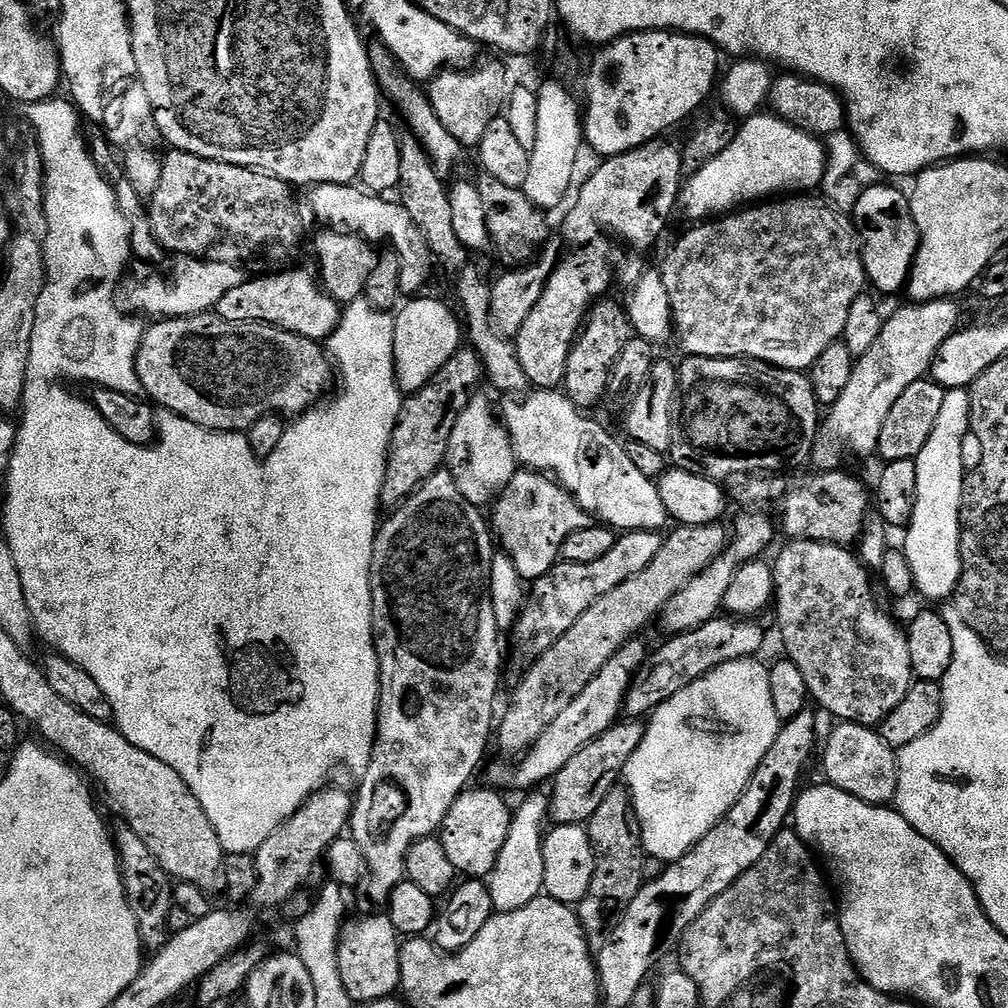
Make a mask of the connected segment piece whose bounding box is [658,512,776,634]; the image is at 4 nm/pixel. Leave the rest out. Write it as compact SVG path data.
M746 512L746 515L740 517L735 526L732 526L729 544L723 554L716 558L702 574L698 574L686 586L682 586L682 590L678 590L678 594L674 594L674 598L670 598L670 602L658 617L658 624L665 628L665 633L689 632L719 615L723 607L726 589L730 586L730 581L737 568L761 557L774 534L776 535L773 521L771 524L764 515L766 514L762 512Z

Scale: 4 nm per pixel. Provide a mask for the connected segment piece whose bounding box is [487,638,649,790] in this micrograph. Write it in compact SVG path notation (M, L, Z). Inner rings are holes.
M633 638L621 646L618 654L614 654L614 658L610 658L610 662L602 666L602 670L598 670L590 686L586 686L586 690L582 690L582 694L578 694L578 698L574 698L574 702L570 702L570 706L566 706L566 710L562 710L562 714L558 714L558 718L550 722L546 734L542 734L542 738L538 738L538 742L532 744L529 752L523 753L519 761L521 764L517 768L511 768L508 764L489 763L487 783L500 790L512 788L515 784L520 788L528 788L524 790L539 789L555 778L562 766L566 766L566 762L570 762L570 758L574 758L578 750L582 750L582 746L594 742L594 738L610 730L621 717L624 698L632 684L633 675L648 656L649 649L644 648L642 641L643 639Z

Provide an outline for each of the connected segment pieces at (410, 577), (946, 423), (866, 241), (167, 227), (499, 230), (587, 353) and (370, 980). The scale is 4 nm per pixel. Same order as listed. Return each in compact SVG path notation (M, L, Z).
M447 470L435 472L420 489L408 497L391 513L388 521L376 529L376 541L372 551L370 566L370 590L372 591L372 645L376 647L376 657L380 667L380 705L376 711L376 741L372 743L372 757L363 769L364 777L360 780L360 789L354 792L350 835L358 850L362 852L366 869L368 896L380 906L387 905L388 896L404 881L404 862L410 846L416 840L435 837L442 822L454 806L454 802L473 783L472 775L480 763L485 763L484 755L488 752L488 740L494 736L494 716L496 695L500 692L500 632L501 625L494 622L494 608L490 581L492 579L492 558L494 555L494 537L489 521L479 507L472 505L462 496L454 478Z
M949 388L942 398L942 410L930 439L917 454L917 492L913 516L903 533L902 551L914 576L915 591L928 600L944 600L953 595L962 574L960 557L960 507L966 473L962 466L962 438L970 431L970 391Z
M881 182L866 190L850 214L856 226L856 238L860 241L867 283L871 287L873 284L877 293L896 292L899 288L901 291L907 285L920 245L920 235L912 217L911 199L896 188L887 188L886 184Z
M173 148L165 153L161 159L158 188L147 205L154 238L158 238L165 253L172 255L173 252L176 258L204 258L215 253L212 251L217 244L220 248L245 248L248 252L269 252L272 256L280 256L299 242L304 228L300 225L293 185L265 172L253 172L251 168L198 158L186 150Z
M481 175L478 183L482 194L482 206L486 206L486 226L490 230L492 248L496 256L505 265L505 269L522 268L531 264L540 256L543 245L548 240L548 220L545 209L534 206L526 198L523 188L506 186L498 178Z
M609 298L601 299L593 304L588 312L580 335L572 343L570 358L566 362L566 374L562 391L575 408L592 410L600 399L608 396L608 383L611 380L612 368L619 360L623 348L633 338L632 323L628 321L628 313L623 303L615 304Z
M386 914L380 916L364 916L361 920L349 919L340 929L340 944L336 947L338 970L342 976L342 986L346 986L346 994L350 994L353 1005L363 1006L391 997L400 986L400 945L401 937L397 936L390 918Z

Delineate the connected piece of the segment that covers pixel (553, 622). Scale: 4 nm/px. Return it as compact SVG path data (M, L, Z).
M625 531L615 537L613 549L594 562L558 562L542 578L534 581L519 609L511 629L517 650L527 658L541 656L550 650L550 646L554 646L554 642L558 642L558 638L562 638L562 634L566 634L566 630L570 630L570 626L574 626L574 622L578 622L578 618L582 618L582 614L602 598L602 594L614 590L614 586L622 586L626 578L634 578L634 574L646 570L658 555L658 550L662 550L663 541L664 536L659 531Z

